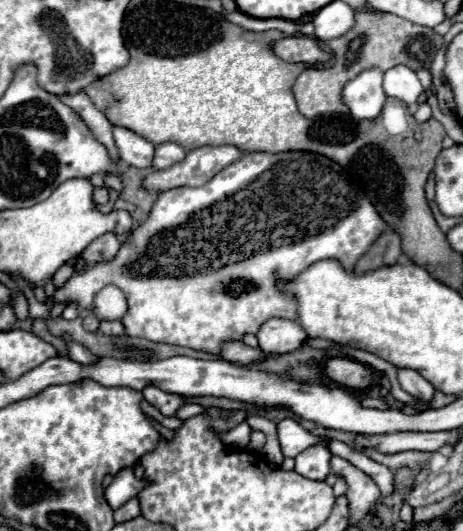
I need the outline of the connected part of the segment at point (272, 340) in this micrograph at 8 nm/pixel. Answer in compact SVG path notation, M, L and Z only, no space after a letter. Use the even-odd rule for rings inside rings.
M272 318L264 322L256 336L260 340L260 348L268 354L294 352L308 340L308 334L298 322L282 318Z

